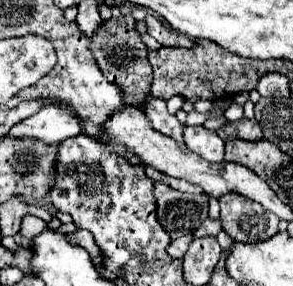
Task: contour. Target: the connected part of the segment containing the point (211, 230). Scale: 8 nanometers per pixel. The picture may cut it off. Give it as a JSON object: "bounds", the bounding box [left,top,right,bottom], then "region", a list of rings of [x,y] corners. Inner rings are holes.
{"bounds":[194,219,222,237],"region":[[[206,219],[206,221],[204,221],[204,223],[198,227],[198,231],[194,233],[194,237],[206,237],[206,235],[212,235],[212,237],[216,237],[220,231],[222,231],[222,227],[220,227],[220,221]]]}

